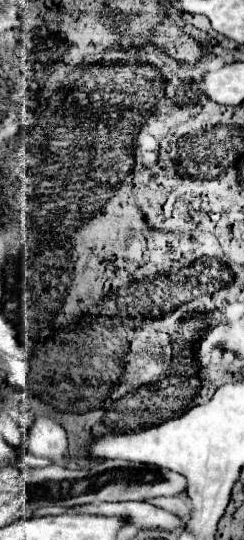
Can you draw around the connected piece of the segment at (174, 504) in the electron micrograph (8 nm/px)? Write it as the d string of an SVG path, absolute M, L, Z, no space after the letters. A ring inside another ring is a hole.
M181 496L177 497L157 497L154 499L146 500L146 502L153 504L159 508L183 518L183 516L189 516L189 502Z

